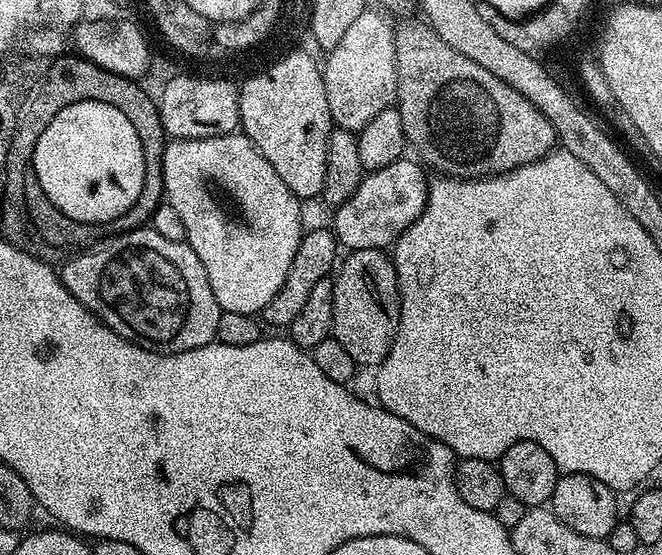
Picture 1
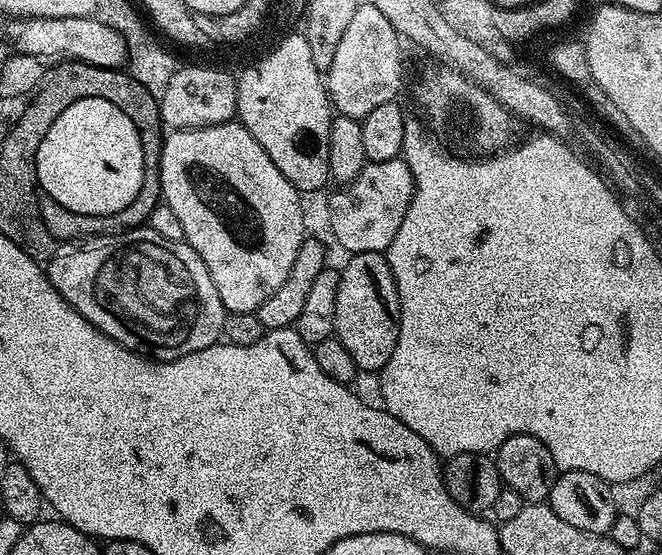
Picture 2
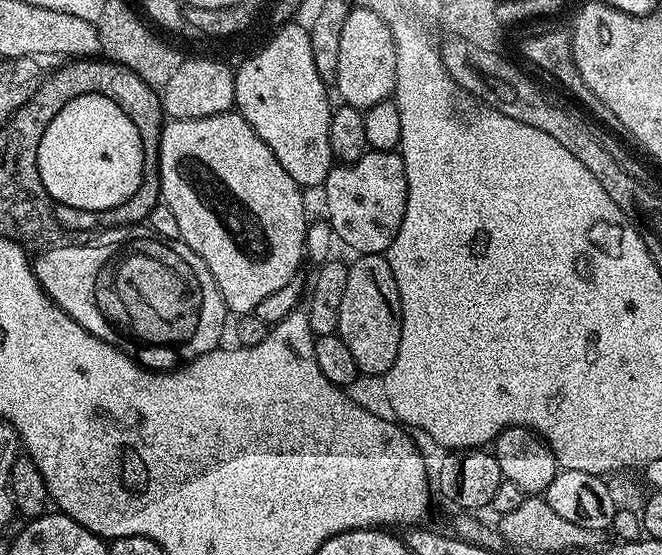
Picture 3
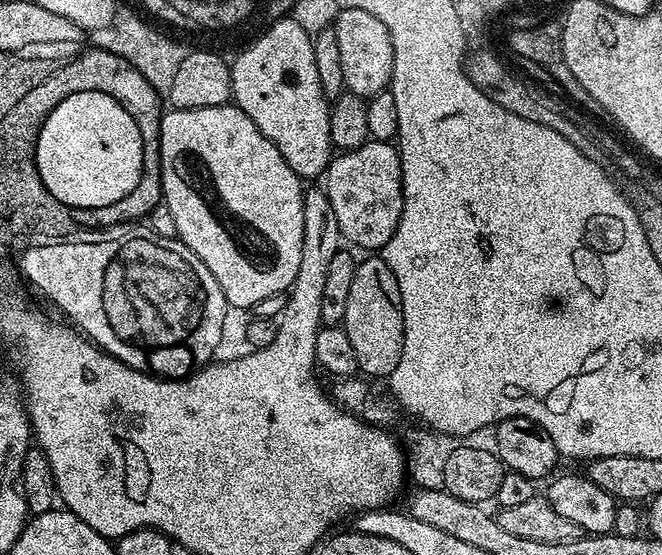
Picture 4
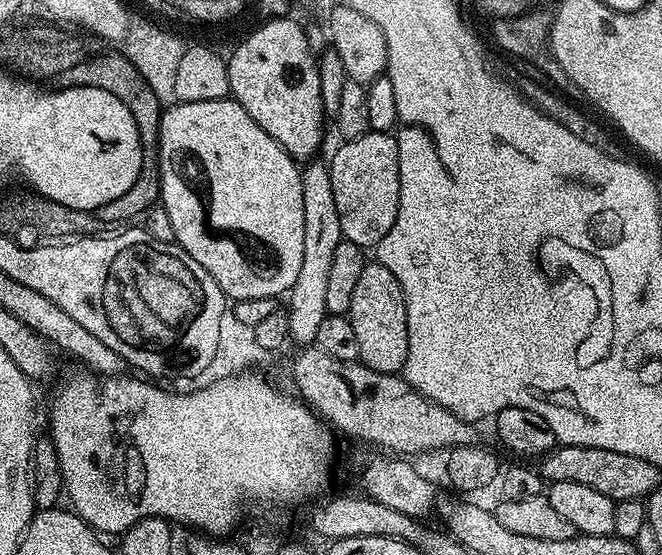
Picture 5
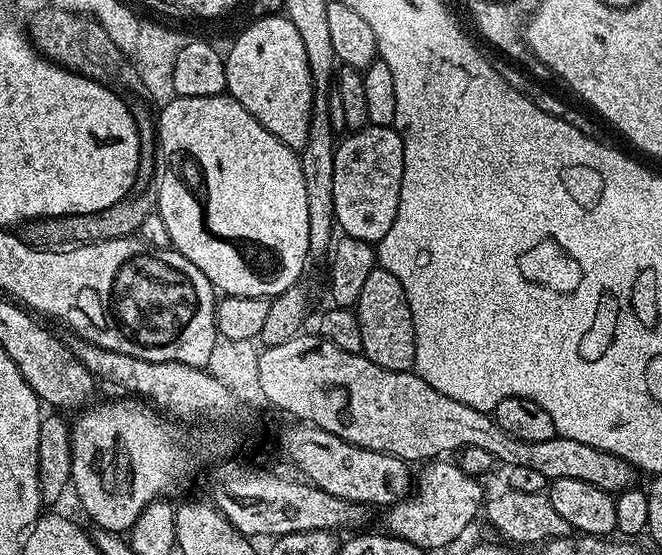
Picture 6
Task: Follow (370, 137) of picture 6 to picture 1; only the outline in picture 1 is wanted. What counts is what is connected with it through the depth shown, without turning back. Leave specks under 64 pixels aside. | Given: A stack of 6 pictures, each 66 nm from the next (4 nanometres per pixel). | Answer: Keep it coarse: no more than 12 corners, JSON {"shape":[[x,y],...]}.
{"shape":[[401,158],[363,177],[330,227],[388,250],[422,214],[429,173]]}

